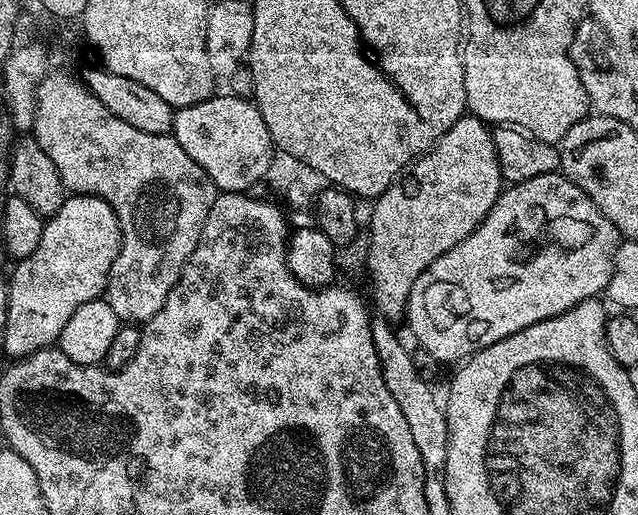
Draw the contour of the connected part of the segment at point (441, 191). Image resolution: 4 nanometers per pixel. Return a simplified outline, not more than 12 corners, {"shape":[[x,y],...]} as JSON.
{"shape":[[456,120],[375,198],[366,274],[403,322],[422,271],[505,184],[492,129]]}

